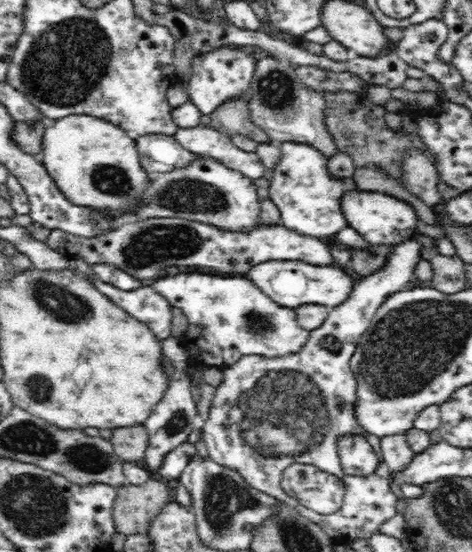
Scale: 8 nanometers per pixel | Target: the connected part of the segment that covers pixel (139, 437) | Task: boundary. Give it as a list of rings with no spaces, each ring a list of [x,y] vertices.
[[[144,424],[130,428],[114,428],[110,438],[117,456],[128,463],[136,463],[145,458],[149,440],[149,430],[146,430]]]

